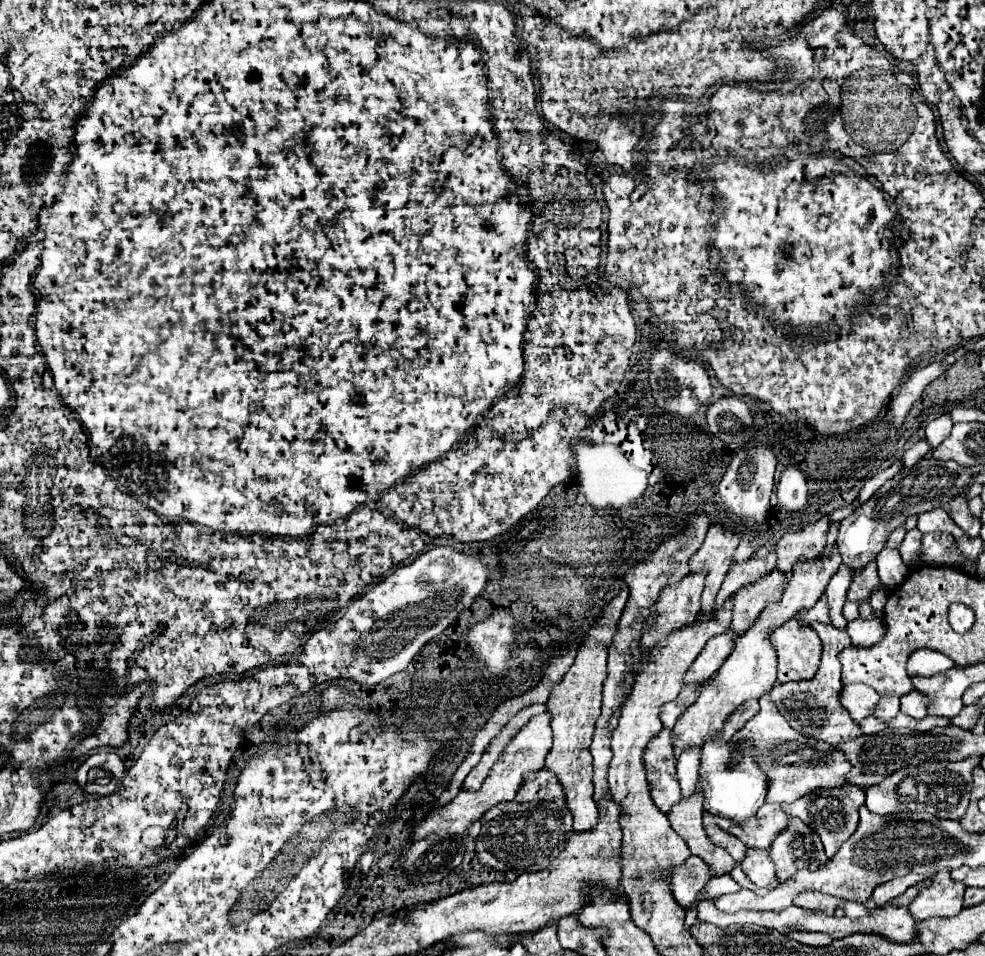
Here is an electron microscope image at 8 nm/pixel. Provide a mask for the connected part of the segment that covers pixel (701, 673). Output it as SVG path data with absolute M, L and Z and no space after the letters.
M731 630L723 632L721 636L713 636L703 652L697 656L697 660L691 664L691 668L685 674L683 684L703 684L707 682L725 662L725 658L735 648L735 634Z

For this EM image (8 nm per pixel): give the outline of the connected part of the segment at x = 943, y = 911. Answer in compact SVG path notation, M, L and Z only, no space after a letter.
M941 870L933 876L931 884L923 888L911 902L909 912L915 920L931 916L957 916L963 910L963 884L951 878L951 870Z

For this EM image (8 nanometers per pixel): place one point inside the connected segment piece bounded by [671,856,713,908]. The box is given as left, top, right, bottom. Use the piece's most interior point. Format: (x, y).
(692, 876)

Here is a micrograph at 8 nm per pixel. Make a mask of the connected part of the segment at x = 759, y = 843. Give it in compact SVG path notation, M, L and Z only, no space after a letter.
M763 804L757 814L741 824L725 818L717 818L717 826L733 836L737 836L747 848L761 848L767 850L773 836L781 832L787 824L787 814L781 810L779 804Z

